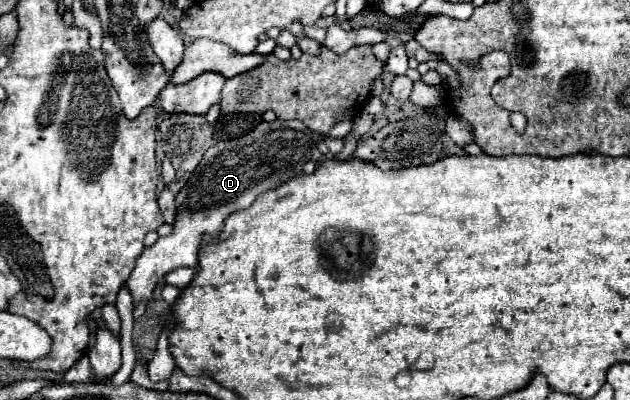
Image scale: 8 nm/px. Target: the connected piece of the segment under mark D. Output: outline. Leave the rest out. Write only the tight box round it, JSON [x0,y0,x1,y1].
[131,120,323,306]

